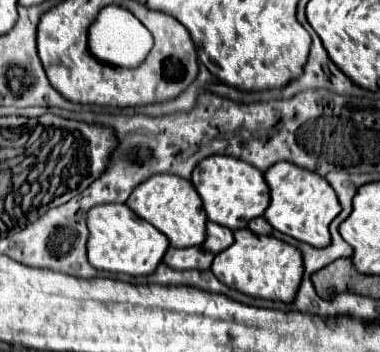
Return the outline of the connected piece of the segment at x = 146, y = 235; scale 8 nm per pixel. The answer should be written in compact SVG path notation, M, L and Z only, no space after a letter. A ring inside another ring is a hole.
M99 204L91 208L87 212L87 228L87 256L97 270L129 276L147 276L153 274L169 248L169 240L153 224L135 216L127 204Z

